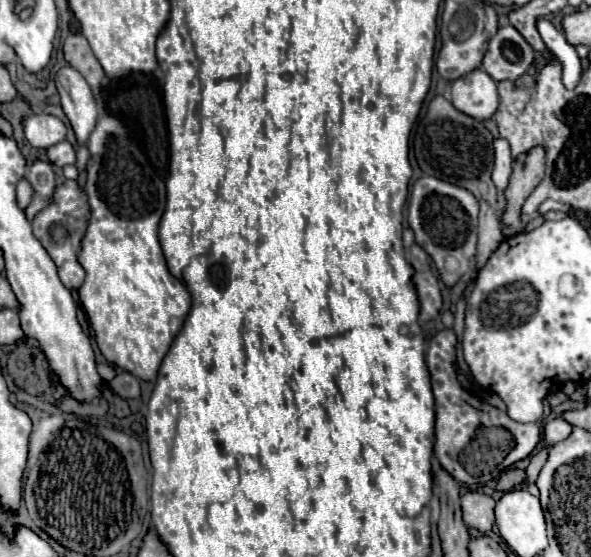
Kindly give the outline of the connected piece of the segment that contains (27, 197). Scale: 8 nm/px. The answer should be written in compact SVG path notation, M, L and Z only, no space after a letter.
M23 178L17 184L17 202L21 202L21 204L29 204L31 202L31 186L29 186L27 178Z

